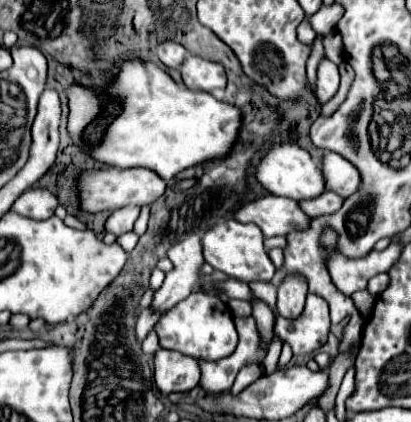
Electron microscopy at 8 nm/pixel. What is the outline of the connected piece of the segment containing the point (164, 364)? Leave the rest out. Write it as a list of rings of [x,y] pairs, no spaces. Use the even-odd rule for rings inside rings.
[[[159,349],[155,355],[155,385],[163,395],[175,391],[189,391],[199,383],[201,371],[193,357],[177,351]]]

